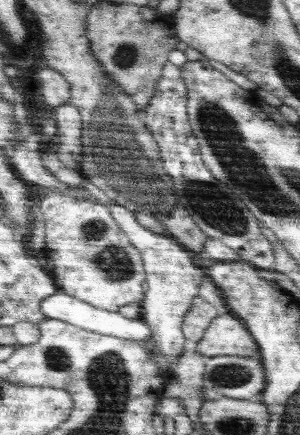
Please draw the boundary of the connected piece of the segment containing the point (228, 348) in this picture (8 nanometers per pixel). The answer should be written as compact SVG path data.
M231 312L218 315L212 325L197 342L195 352L205 357L213 356L249 356L259 355L260 346L244 322Z

